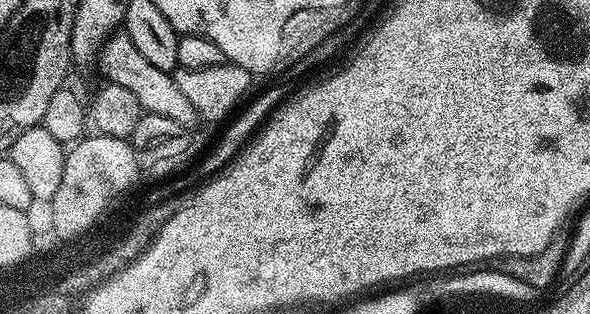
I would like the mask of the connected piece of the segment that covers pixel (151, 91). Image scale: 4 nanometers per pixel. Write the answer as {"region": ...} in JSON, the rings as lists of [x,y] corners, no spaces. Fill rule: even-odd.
{"region":[[[123,30],[117,31],[105,42],[104,49],[98,57],[98,64],[99,67],[104,67],[104,72],[108,75],[107,83],[126,86],[126,90],[130,90],[130,94],[138,98],[145,113],[162,114],[162,118],[170,118],[183,128],[195,129],[198,117],[194,106],[182,95],[182,90],[178,90],[178,82],[174,82],[172,73],[158,70],[158,66],[154,66],[147,58],[142,58],[142,54],[138,54],[138,49],[134,47],[134,42],[130,42]]]}

